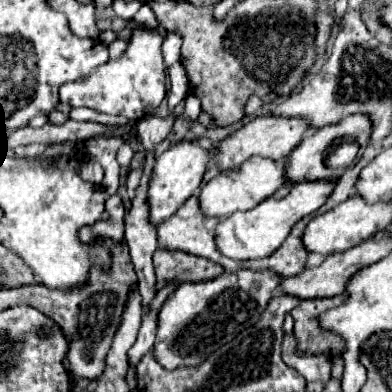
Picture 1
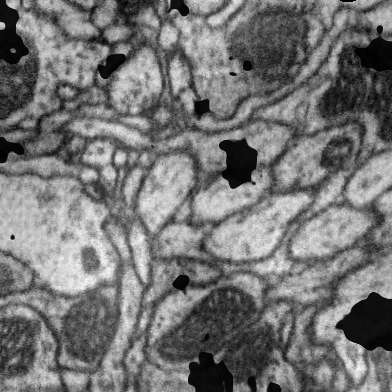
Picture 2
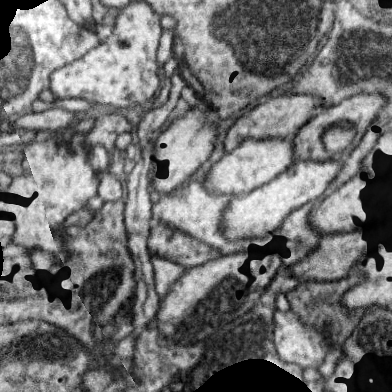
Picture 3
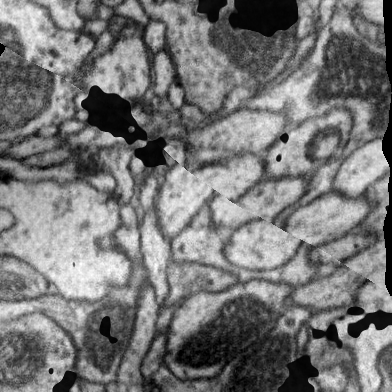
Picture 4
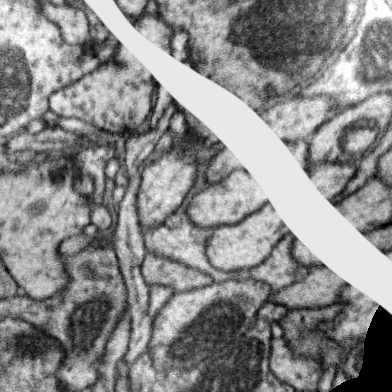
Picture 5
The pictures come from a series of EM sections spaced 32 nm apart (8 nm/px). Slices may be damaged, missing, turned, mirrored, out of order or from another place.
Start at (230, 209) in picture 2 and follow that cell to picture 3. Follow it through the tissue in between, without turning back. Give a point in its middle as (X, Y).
(256, 162)

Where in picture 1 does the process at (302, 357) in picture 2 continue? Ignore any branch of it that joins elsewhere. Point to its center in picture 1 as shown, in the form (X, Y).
(307, 316)

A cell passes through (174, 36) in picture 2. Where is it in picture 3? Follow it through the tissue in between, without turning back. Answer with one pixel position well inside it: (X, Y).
(167, 43)

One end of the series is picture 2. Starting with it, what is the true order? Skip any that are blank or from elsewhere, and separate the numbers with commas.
2, 4, 1, 5, 3

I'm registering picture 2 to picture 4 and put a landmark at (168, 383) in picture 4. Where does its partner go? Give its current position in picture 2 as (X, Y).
(153, 374)

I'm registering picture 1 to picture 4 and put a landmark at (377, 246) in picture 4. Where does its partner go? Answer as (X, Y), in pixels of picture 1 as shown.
(391, 255)

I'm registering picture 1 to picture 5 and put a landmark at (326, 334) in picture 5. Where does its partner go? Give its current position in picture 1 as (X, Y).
(337, 324)

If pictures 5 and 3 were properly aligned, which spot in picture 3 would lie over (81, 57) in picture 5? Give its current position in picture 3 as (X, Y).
(84, 35)

